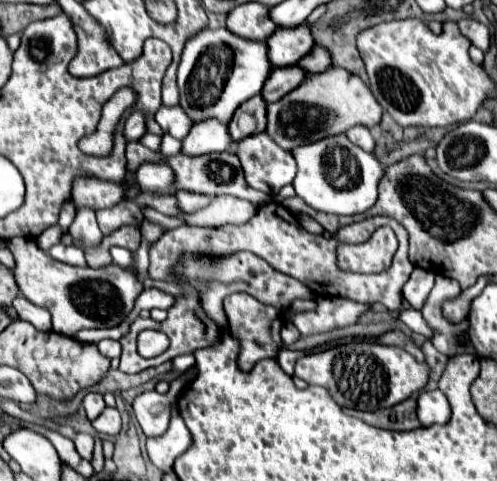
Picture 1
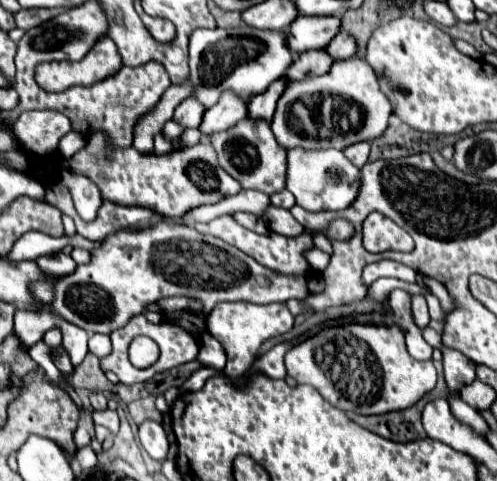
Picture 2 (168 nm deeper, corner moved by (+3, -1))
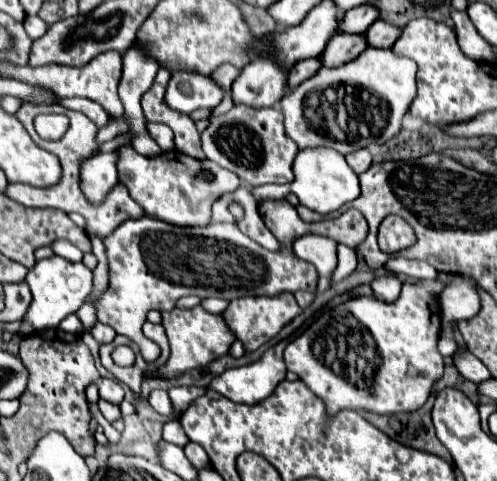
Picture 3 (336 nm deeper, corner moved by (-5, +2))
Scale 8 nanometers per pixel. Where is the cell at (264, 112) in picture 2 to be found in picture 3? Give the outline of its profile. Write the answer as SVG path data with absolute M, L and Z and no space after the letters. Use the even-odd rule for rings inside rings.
M308 58L308 60L296 62L296 66L292 66L290 72L288 72L288 86L290 86L290 88L296 88L300 82L308 80L310 76L314 76L320 66L322 66L322 64L320 64L318 58Z

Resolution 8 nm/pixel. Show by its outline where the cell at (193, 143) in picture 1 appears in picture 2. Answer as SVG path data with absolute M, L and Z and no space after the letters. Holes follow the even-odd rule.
M222 93L220 101L206 109L202 123L200 123L200 133L202 137L212 137L212 133L220 133L224 129L232 129L236 121L246 119L246 101L234 93Z

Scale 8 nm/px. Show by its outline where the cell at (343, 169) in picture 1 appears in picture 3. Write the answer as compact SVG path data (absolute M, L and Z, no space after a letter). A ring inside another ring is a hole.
M320 146L320 148L306 148L306 150L300 150L296 160L294 160L294 182L290 184L284 184L284 186L274 186L274 184L266 184L266 186L258 186L258 188L252 188L252 194L258 202L266 200L266 198L286 198L288 192L294 192L298 198L300 198L300 204L308 206L310 210L314 212L320 212L320 214L328 214L328 212L334 212L338 210L342 204L346 202L352 202L358 194L360 194L360 186L358 186L358 176L354 174L354 170L348 166L346 158L332 150L332 148L326 148L326 146Z

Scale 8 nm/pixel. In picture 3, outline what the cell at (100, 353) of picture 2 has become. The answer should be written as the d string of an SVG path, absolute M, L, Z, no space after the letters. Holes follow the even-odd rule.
M96 322L96 324L92 326L92 336L94 336L100 344L108 344L108 342L114 340L116 332L114 332L110 326L104 326L102 322Z

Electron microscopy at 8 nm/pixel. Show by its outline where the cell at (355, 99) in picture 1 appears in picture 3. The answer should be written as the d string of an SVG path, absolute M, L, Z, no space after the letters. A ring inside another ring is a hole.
M366 48L358 58L346 62L344 66L326 68L322 66L312 78L304 80L300 86L290 90L282 102L280 110L284 114L286 134L298 144L300 150L328 146L340 154L350 154L370 144L384 144L394 138L402 128L402 116L408 112L416 96L416 62L406 56L398 56L392 48Z

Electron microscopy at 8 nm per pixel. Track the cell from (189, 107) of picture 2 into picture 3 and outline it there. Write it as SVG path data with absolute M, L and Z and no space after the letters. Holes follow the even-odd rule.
M180 70L172 74L164 102L176 112L190 114L198 108L214 108L222 102L224 90L212 82L210 76Z

